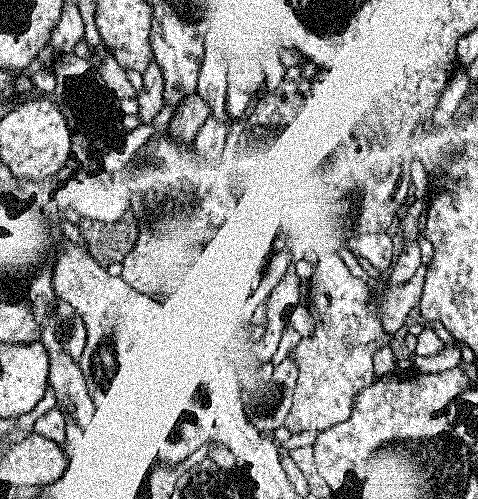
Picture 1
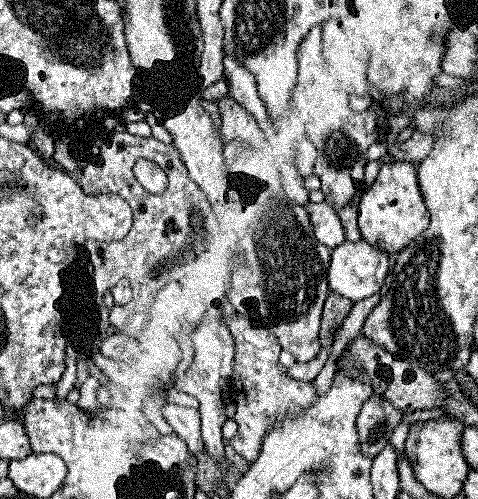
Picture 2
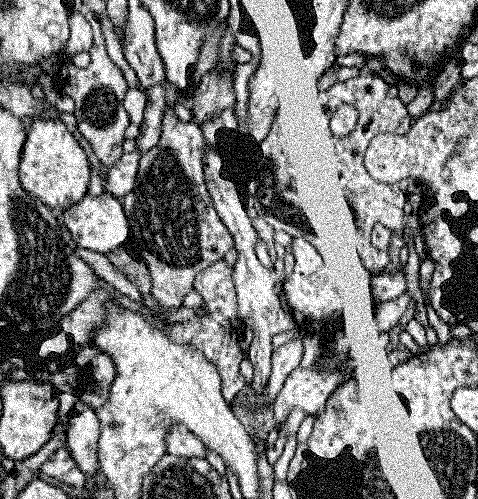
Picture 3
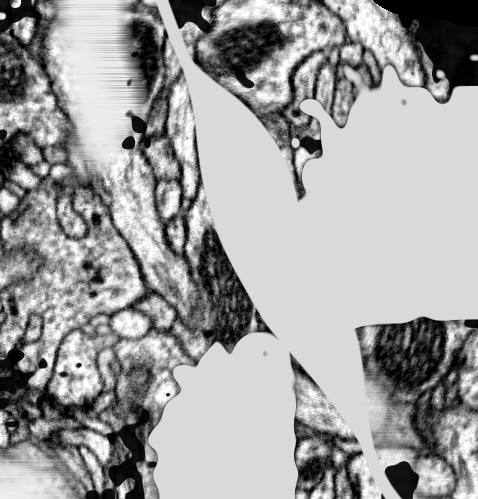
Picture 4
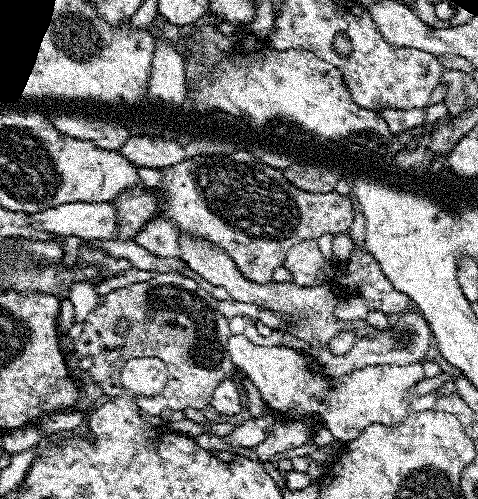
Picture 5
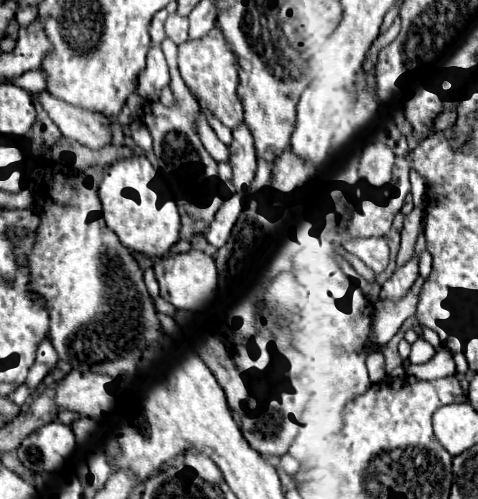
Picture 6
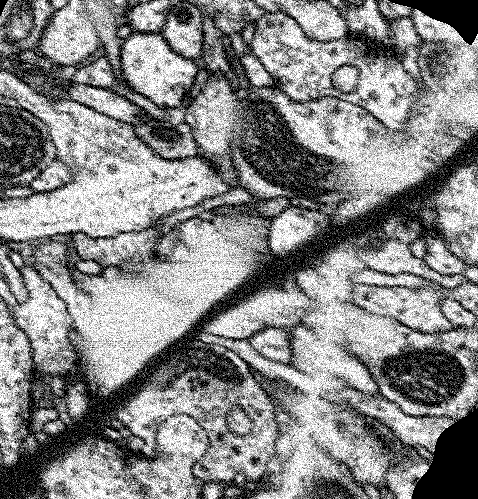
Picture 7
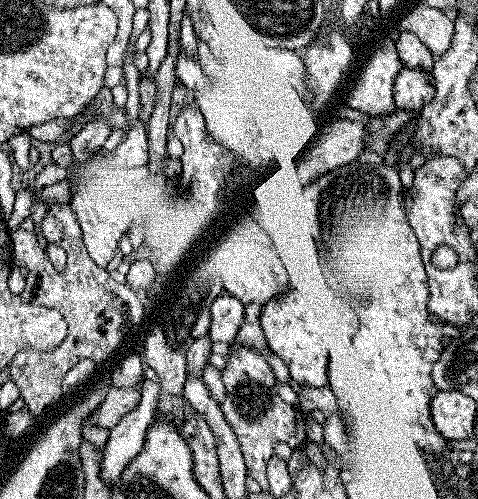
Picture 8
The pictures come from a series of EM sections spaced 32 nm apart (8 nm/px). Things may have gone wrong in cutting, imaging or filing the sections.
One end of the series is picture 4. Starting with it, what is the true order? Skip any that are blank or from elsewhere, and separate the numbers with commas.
4, 8, 2, 3, 7, 5, 6, 1

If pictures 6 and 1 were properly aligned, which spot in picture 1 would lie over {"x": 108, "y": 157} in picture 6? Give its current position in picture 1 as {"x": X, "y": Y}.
{"x": 10, "y": 99}

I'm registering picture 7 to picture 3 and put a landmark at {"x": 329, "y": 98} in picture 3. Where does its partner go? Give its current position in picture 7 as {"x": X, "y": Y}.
{"x": 266, "y": 420}

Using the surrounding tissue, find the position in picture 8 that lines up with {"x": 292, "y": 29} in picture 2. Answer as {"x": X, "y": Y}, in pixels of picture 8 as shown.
{"x": 188, "y": 497}

